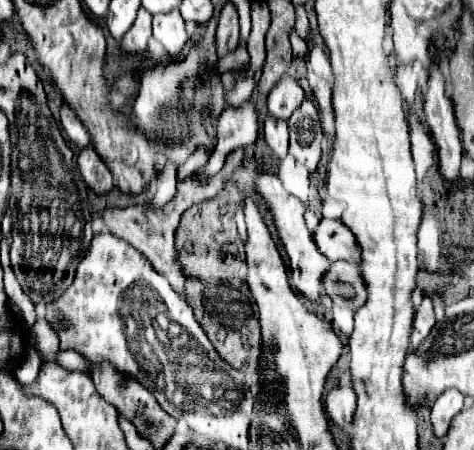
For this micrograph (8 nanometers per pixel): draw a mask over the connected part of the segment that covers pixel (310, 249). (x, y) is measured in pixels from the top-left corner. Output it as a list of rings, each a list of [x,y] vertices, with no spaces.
[[[262,174],[256,180],[256,190],[262,194],[268,208],[274,214],[276,228],[280,232],[280,238],[284,242],[284,248],[286,248],[286,254],[288,254],[288,260],[290,260],[290,268],[292,268],[292,274],[290,274],[292,288],[298,294],[302,294],[306,300],[320,302],[320,292],[324,290],[324,274],[326,274],[330,262],[326,260],[326,256],[322,256],[322,252],[314,244],[314,232],[306,226],[306,220],[304,220],[306,204],[300,198],[296,198],[294,194],[290,194],[284,188],[284,184],[280,182],[280,178],[270,176],[270,174]]]

